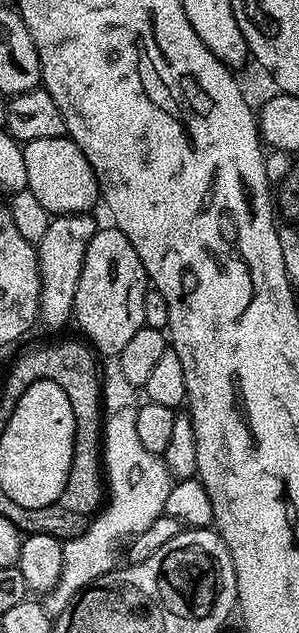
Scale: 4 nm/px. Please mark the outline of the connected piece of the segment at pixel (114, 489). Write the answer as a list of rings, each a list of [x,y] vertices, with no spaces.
[[[135,406],[118,407],[107,414],[102,429],[102,471],[106,476],[106,502],[81,535],[64,543],[62,573],[43,600],[48,614],[53,617],[63,613],[84,588],[91,587],[93,581],[117,566],[116,550],[120,542],[122,547],[133,535],[148,528],[150,521],[165,514],[164,506],[174,480],[163,458],[150,453],[138,438]]]

